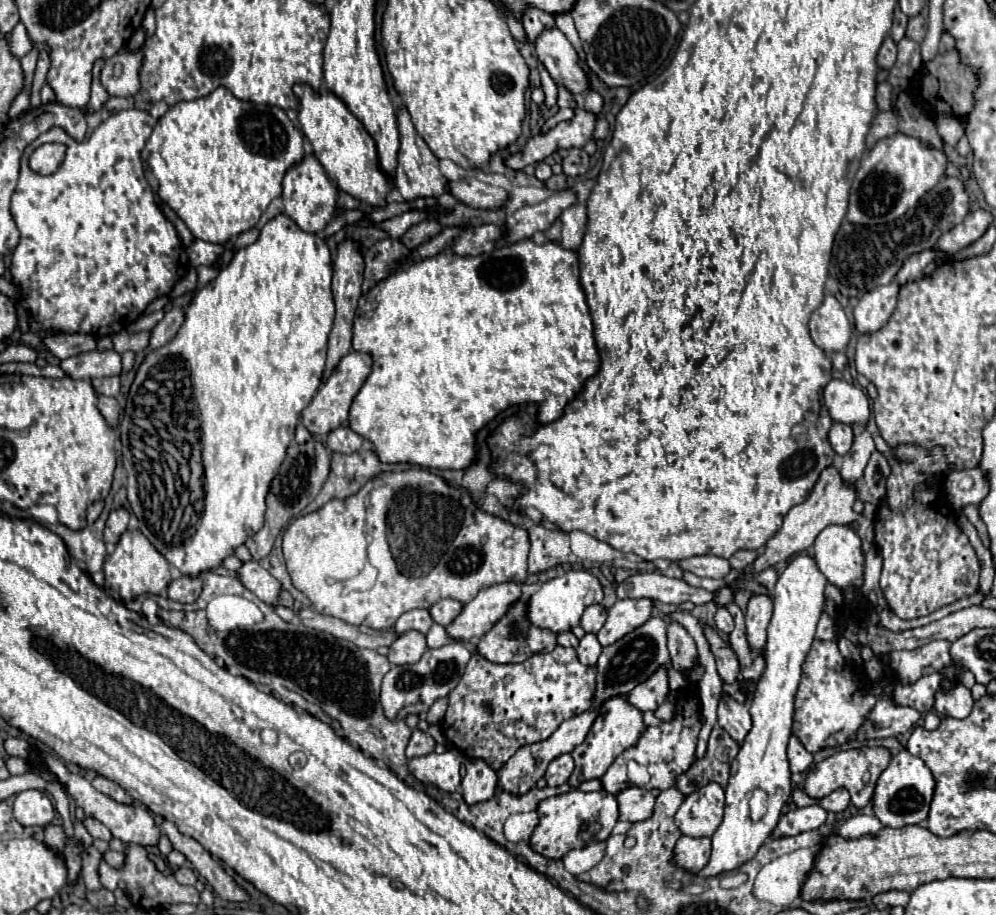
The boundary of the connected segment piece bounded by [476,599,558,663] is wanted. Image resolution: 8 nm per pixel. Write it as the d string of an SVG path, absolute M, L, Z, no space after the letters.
M518 599L516 603L512 603L512 607L506 611L506 615L478 641L476 647L478 647L478 653L492 663L520 663L526 657L530 657L532 653L552 651L556 645L558 645L556 633L534 627L528 619L528 601Z

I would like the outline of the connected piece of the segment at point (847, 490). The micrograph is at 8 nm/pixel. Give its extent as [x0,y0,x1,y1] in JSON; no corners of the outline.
[746,467,874,575]

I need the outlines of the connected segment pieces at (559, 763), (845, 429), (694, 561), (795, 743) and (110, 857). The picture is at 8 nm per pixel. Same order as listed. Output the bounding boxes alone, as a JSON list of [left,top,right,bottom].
[[546,755,574,787],[830,423,854,455],[676,555,730,579],[788,735,812,773],[104,851,126,869]]

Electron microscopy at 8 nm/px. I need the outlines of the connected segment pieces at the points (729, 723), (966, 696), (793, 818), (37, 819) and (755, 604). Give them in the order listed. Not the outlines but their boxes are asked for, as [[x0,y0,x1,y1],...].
[[718,695,750,743],[934,683,974,719],[774,805,826,837],[14,789,54,827],[746,595,772,651]]

